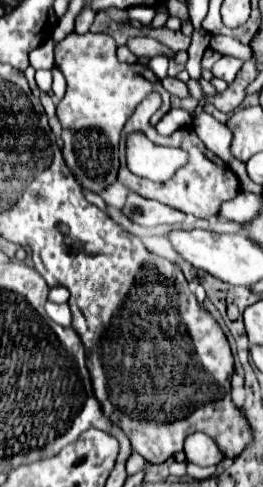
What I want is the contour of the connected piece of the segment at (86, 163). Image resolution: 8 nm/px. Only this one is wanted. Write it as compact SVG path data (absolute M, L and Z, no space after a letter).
M71 32L65 40L55 44L55 64L59 64L59 70L67 80L67 92L57 106L63 128L63 158L77 174L81 186L97 194L117 180L119 136L137 104L155 90L163 96L163 104L151 117L151 124L155 125L169 112L169 92L161 86L161 80L139 62L121 64L115 50L117 44L109 34L93 32Z

